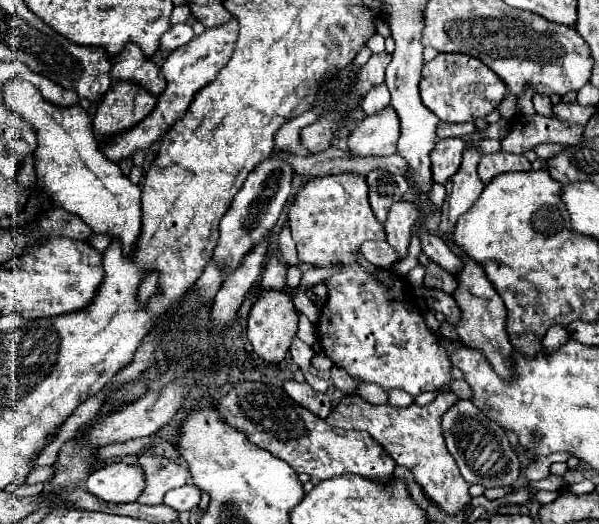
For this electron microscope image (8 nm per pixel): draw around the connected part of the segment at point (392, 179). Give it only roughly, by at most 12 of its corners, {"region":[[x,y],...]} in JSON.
{"region":[[387,170],[367,176],[369,202],[383,224],[387,210],[409,188]]}

